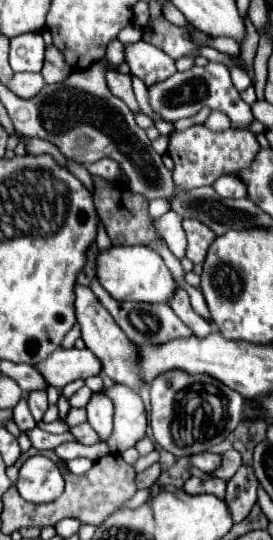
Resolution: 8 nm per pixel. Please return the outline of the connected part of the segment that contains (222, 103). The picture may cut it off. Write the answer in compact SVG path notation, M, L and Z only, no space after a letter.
M209 62L205 68L195 66L187 72L175 72L165 82L157 82L155 86L149 86L147 92L149 92L149 104L151 104L153 112L157 112L163 120L169 120L169 122L177 122L179 118L193 116L203 106L209 106L211 110L225 112L231 118L231 122L237 126L247 126L249 122L253 122L251 106L241 100L239 92L231 84L229 68L223 64Z

